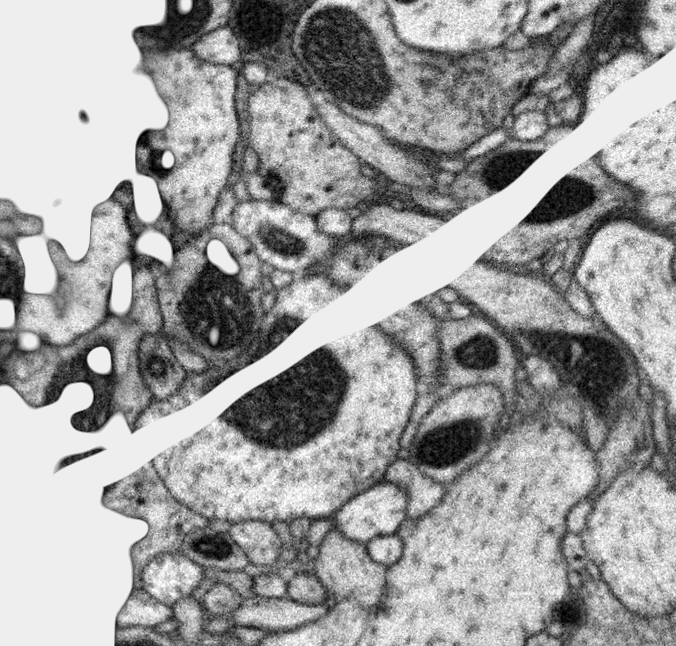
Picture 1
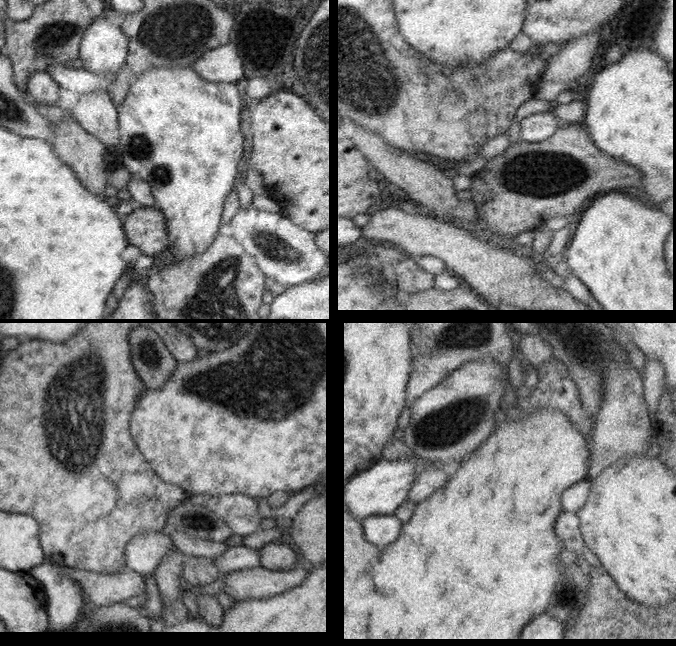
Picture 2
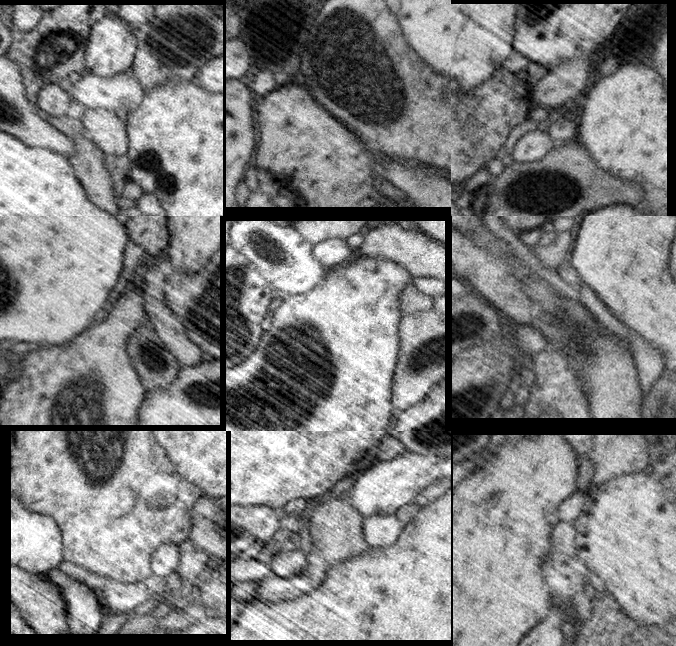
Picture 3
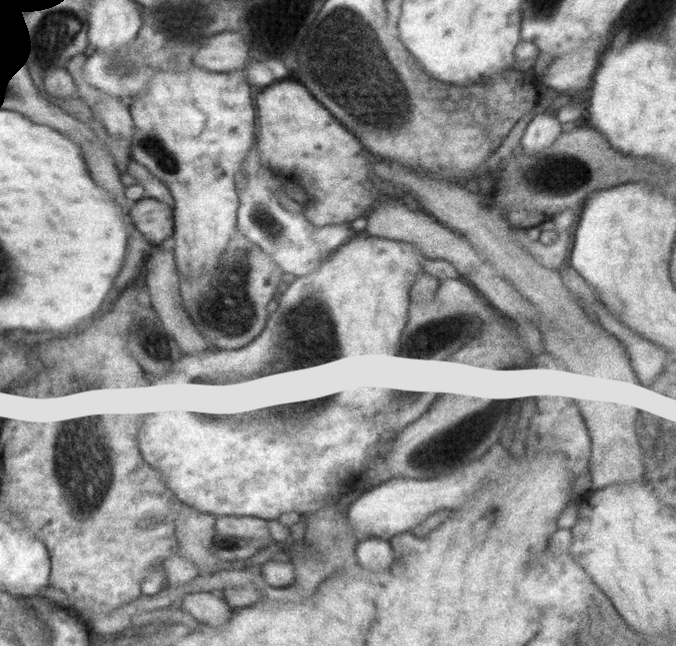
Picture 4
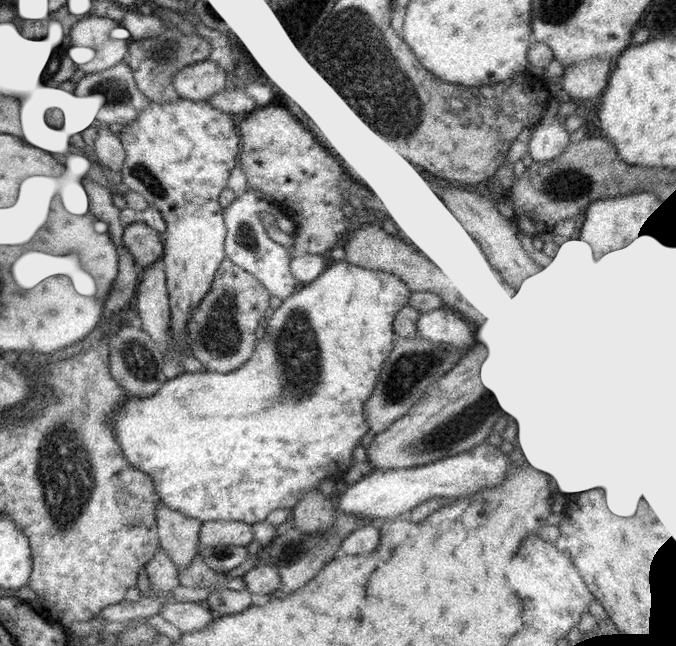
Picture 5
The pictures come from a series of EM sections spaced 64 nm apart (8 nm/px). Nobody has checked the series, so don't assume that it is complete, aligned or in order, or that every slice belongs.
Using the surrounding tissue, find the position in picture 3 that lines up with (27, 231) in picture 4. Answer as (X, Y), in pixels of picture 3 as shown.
(21, 245)

